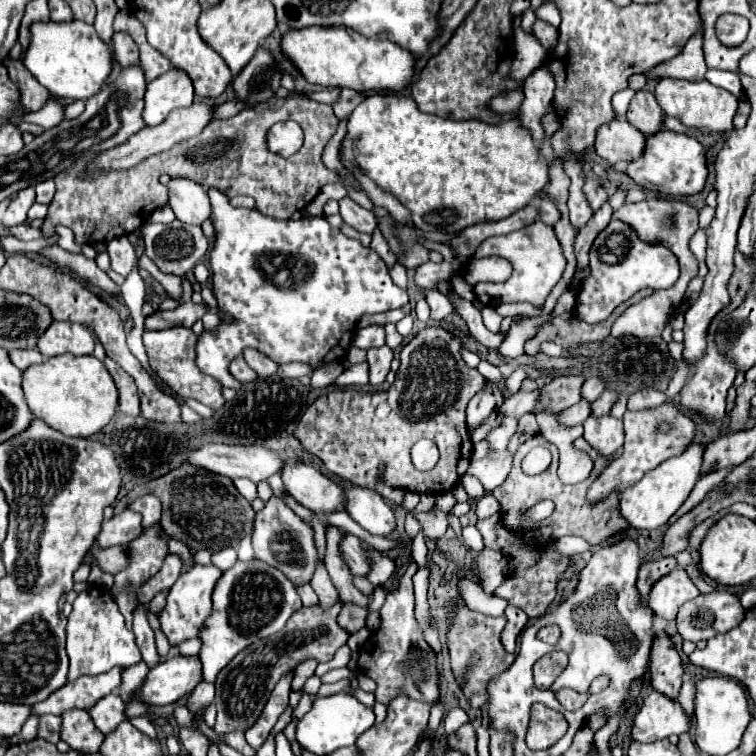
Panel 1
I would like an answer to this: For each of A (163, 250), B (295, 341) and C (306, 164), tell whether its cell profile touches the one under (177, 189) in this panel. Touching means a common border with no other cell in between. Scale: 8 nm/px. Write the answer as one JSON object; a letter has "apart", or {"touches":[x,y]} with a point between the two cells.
{"A":{"touches":[186,222]},"B":{"touches":[210,204]},"C":{"touches":[179,177]}}

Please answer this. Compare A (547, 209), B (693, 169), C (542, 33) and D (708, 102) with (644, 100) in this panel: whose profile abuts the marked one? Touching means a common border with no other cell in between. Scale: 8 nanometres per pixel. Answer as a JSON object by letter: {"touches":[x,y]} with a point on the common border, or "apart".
{"A":"apart","B":{"touches":[656,132]},"C":"apart","D":{"touches":[658,104]}}

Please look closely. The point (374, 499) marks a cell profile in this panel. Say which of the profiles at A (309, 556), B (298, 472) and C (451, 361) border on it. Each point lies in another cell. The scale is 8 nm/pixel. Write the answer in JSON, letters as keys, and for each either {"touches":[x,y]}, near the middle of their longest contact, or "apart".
{"A":"apart","B":{"touches":[344,498]},"C":{"touches":[362,486]}}

